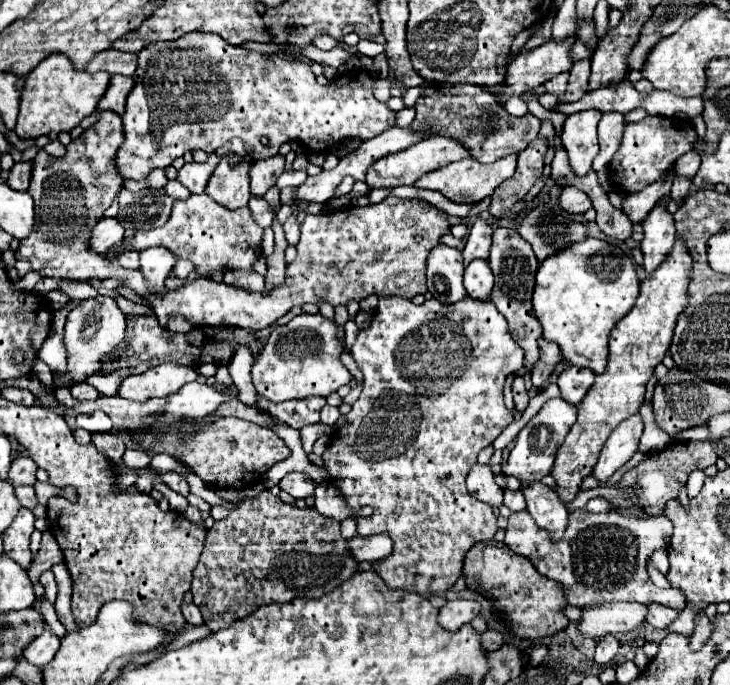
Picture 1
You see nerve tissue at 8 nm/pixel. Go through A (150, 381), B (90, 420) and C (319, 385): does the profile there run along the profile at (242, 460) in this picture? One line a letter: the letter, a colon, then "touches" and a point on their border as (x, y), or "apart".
A: touches (129, 399)
B: touches (99, 409)
C: apart

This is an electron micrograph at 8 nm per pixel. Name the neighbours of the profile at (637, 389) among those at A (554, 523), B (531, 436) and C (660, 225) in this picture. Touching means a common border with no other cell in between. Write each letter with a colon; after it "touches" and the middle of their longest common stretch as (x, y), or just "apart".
A: touches (558, 496)
B: touches (564, 439)
C: touches (665, 256)

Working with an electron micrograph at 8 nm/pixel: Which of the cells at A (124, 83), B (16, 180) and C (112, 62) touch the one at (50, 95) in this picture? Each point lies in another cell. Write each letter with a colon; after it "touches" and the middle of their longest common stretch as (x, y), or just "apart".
A: touches (104, 93)
B: apart
C: touches (97, 71)

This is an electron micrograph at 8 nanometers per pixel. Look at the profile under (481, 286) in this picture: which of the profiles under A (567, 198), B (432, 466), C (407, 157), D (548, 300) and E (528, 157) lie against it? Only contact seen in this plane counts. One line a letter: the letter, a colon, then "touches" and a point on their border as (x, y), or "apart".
A: apart
B: touches (477, 299)
C: apart
D: apart
E: apart

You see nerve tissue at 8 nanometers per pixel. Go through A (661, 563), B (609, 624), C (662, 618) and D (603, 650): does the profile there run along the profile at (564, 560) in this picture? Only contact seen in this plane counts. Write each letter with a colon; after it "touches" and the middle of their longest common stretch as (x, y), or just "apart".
A: touches (653, 552)
B: touches (615, 600)
C: touches (665, 605)
D: apart

